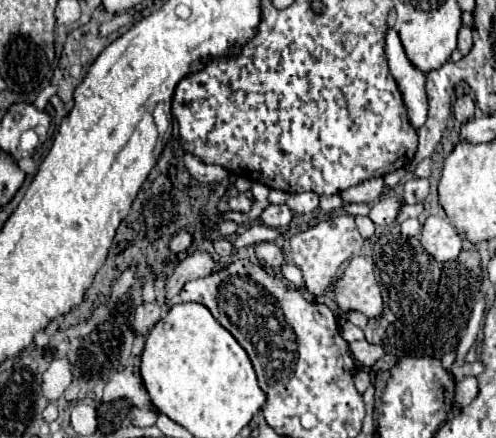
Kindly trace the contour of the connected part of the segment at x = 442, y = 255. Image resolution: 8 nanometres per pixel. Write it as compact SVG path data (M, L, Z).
M429 215L425 219L419 241L439 263L455 259L461 251L461 237L455 233L453 225L439 215Z

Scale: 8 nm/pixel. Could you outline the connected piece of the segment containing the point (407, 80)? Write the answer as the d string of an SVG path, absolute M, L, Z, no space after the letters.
M387 29L385 35L385 57L389 69L403 93L403 101L409 111L409 121L415 129L425 125L427 119L427 95L425 95L425 73L415 69L403 51L399 35L395 29Z

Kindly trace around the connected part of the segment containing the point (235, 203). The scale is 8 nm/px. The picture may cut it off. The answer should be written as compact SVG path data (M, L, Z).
M239 193L239 195L235 195L235 197L229 197L227 203L229 203L229 207L231 207L233 211L239 211L239 213L251 211L251 201L249 201L243 193Z

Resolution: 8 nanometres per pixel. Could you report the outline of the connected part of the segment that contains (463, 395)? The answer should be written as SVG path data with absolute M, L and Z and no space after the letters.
M465 377L461 381L457 381L457 405L459 407L467 407L477 395L479 395L479 385L477 385L477 377Z

